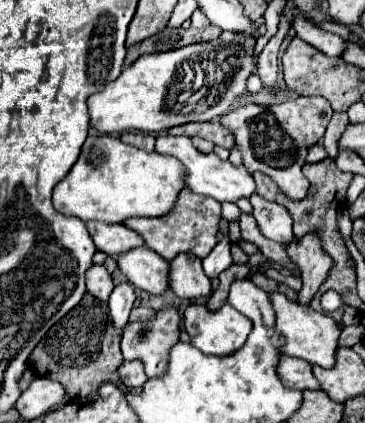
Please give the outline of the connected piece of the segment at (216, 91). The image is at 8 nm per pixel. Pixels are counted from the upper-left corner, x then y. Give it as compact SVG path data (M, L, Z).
M223 32L221 38L215 42L191 44L169 52L143 54L137 58L135 64L127 66L117 80L109 82L101 92L87 98L91 126L101 134L119 136L123 132L163 132L187 122L215 120L225 114L247 90L247 76L257 70L257 66L253 64L253 46L253 38L241 38L241 34Z

